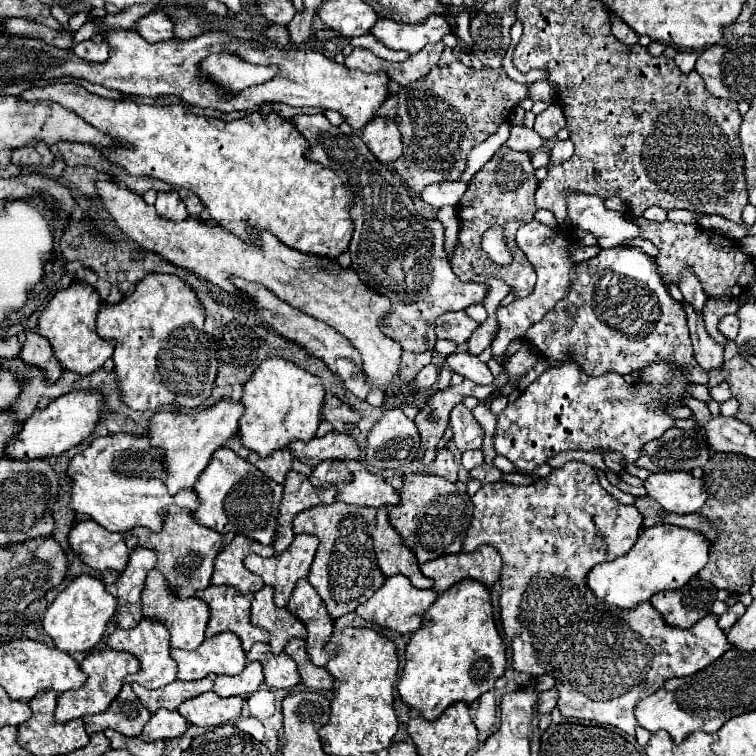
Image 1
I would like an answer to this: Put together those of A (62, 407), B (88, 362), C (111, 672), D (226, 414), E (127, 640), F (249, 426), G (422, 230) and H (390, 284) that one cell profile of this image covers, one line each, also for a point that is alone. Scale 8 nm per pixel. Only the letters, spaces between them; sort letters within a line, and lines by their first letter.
A
B
C
D
E
F
G H

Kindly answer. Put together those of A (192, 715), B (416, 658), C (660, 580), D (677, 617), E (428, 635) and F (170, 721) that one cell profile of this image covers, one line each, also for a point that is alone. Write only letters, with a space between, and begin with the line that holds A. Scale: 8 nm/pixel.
A
B E
C
D
F

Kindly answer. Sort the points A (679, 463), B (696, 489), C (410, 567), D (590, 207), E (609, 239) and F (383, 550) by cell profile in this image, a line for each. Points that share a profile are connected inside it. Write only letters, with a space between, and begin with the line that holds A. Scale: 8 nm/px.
A
B
C F
D E

